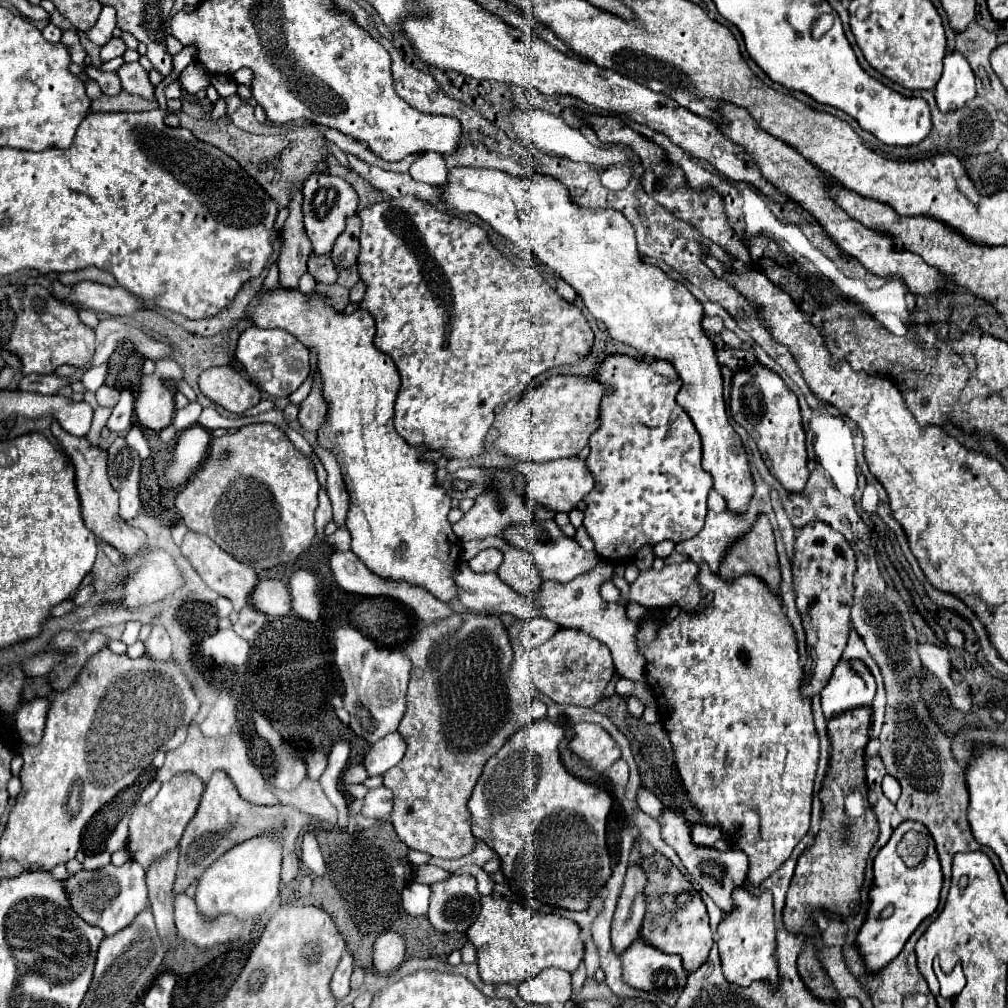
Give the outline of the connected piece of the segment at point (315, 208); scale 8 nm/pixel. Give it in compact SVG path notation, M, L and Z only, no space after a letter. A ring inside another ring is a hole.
M313 173L303 183L303 223L315 253L331 253L337 235L345 229L345 217L353 215L359 205L357 191L341 177L329 173Z

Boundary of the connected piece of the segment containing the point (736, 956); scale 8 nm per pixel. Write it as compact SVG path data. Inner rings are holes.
M745 885L733 889L733 911L729 911L717 927L717 945L723 965L723 975L729 983L741 987L751 985L751 981L773 981L779 983L779 971L773 959L775 943L775 923L773 923L773 897L771 891L753 895Z

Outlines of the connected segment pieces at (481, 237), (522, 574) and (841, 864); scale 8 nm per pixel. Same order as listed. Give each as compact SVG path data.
M399 197L399 199L389 199L377 205L371 205L367 209L357 211L357 215L363 221L361 235L359 235L359 257L357 257L357 267L361 281L367 285L367 293L361 301L361 309L367 309L377 325L377 335L375 335L375 347L387 353L399 375L401 375L401 389L395 401L395 429L409 445L427 445L429 449L443 449L447 457L475 457L483 451L483 439L493 425L493 409L497 405L507 403L509 399L521 395L527 390L530 382L545 373L547 369L561 367L561 365L575 365L579 363L591 349L593 345L593 331L583 317L581 309L575 307L573 303L565 301L563 297L557 295L555 289L547 285L547 281L539 275L537 269L529 267L515 267L507 257L503 257L487 239L487 233L471 225L465 219L453 217L449 213L441 213L427 205L425 201L417 197Z
M487 537L482 540L473 540L463 543L462 559L472 559L479 551L486 548L496 548L503 551L505 559L501 567L497 569L497 575L503 583L507 583L511 589L515 589L521 595L533 597L541 589L541 573L529 555L529 551L521 551L517 547L511 547L501 537Z
M865 707L865 711L849 711L849 715L839 715L837 719L827 723L827 735L831 741L831 761L829 771L823 779L823 787L819 791L819 799L823 803L823 819L821 819L821 831L815 837L815 843L799 857L785 907L783 907L783 923L787 931L799 929L801 933L809 933L813 925L813 911L829 911L839 917L847 917L855 913L855 907L859 905L859 891L865 877L865 861L869 857L869 851L873 849L879 827L877 819L873 815L873 821L869 821L869 805L865 807L863 819L849 819L845 813L845 797L865 787L865 745L869 741L869 723L871 723L871 707Z

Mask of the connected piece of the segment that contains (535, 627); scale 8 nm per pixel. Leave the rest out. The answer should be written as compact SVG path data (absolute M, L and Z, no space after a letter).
M535 617L535 619L525 621L525 627L519 635L519 641L525 649L533 649L533 647L539 647L541 643L545 643L547 639L551 639L557 629L559 627L553 621L545 619L545 617Z

